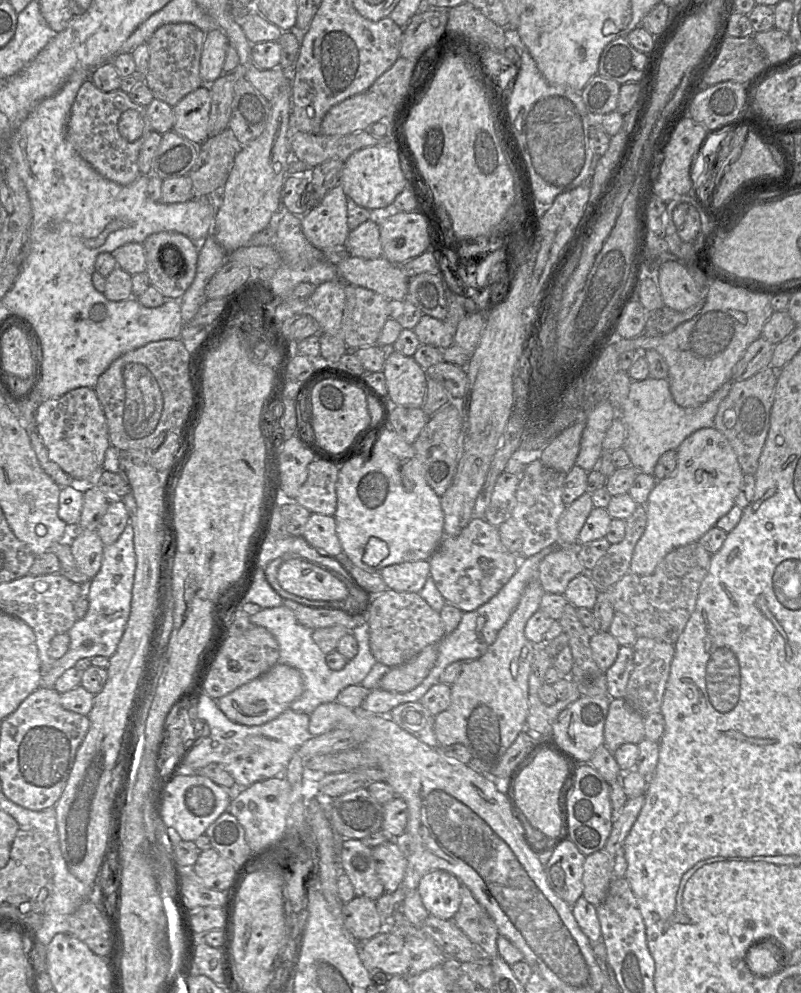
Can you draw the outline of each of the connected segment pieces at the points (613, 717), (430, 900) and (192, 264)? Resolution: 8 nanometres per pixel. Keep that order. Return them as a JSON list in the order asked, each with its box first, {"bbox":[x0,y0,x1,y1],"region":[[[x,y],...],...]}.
[{"bbox":[604,699,645,753],"region":[[[610,699],[604,725],[604,745],[614,753],[622,744],[639,744],[645,739],[644,716],[627,701]]]},{"bbox":[417,870,461,920],"region":[[[434,870],[420,879],[417,890],[430,915],[452,920],[461,903],[461,885],[453,874]]]},{"bbox":[142,231,199,299],"region":[[[163,231],[148,236],[142,243],[146,257],[146,273],[152,286],[157,288],[165,299],[176,299],[184,295],[194,281],[197,269],[199,245],[187,236],[178,232]]]}]

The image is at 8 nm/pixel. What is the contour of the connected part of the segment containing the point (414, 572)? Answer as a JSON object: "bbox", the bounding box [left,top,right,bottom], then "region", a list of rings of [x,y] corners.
{"bbox":[380,560,430,593],"region":[[[428,560],[390,565],[380,571],[388,589],[396,592],[419,593],[430,576]]]}

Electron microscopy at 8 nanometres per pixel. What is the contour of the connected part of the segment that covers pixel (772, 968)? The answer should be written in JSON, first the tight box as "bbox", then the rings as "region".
{"bbox":[746,939,784,977],"region":[[[764,939],[748,949],[746,964],[757,976],[766,977],[777,972],[783,964],[784,954],[771,939]]]}

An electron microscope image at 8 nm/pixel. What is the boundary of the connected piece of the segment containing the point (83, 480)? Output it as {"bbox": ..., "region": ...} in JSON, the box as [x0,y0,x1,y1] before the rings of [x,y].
{"bbox":[36,387,111,485],"region":[[[79,387],[59,398],[40,404],[36,411],[36,430],[49,458],[80,485],[90,485],[102,471],[104,456],[111,445],[106,418],[93,388]]]}

